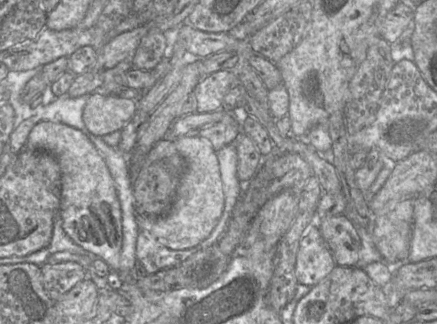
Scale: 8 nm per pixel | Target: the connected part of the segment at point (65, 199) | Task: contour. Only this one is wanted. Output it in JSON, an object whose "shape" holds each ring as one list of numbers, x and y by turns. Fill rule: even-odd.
{"shape":[[41,121,29,133,24,149,43,150,52,154,58,161,61,170,61,205,59,217,66,234,85,251,104,260,117,271,123,244,122,211,114,180,95,145,80,130,63,123]]}

